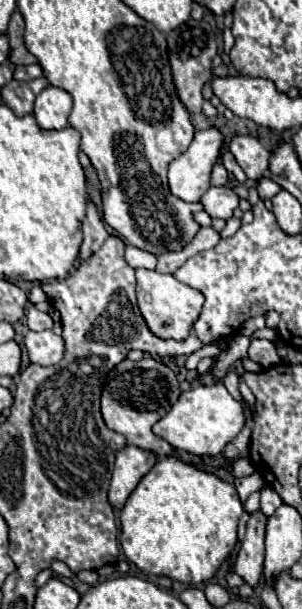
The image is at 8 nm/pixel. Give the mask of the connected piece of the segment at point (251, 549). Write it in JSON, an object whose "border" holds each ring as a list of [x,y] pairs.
{"border":[[[261,512],[251,514],[247,522],[247,532],[243,546],[237,556],[235,572],[251,586],[257,588],[263,574],[263,558],[265,558],[265,522],[267,518]]]}

